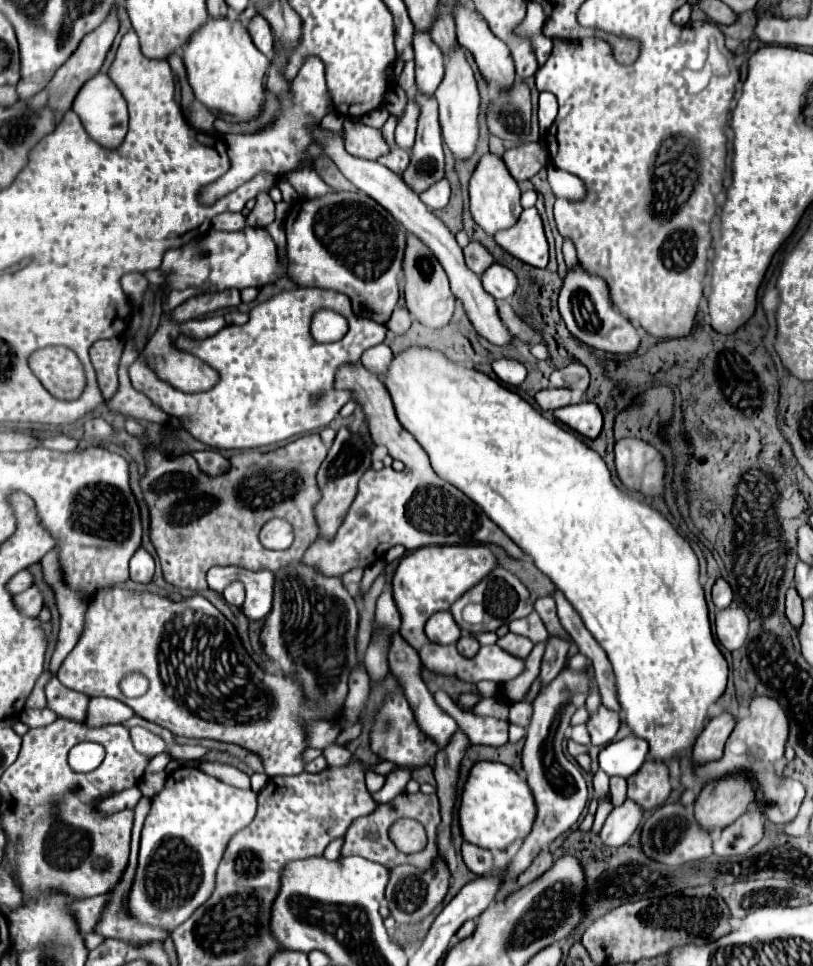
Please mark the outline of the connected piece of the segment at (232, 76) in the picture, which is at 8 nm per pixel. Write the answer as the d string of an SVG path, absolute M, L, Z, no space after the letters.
M236 15L208 17L208 21L196 29L184 45L182 59L194 97L218 117L228 122L248 122L260 113L264 103L262 79L270 59L256 49L248 29Z

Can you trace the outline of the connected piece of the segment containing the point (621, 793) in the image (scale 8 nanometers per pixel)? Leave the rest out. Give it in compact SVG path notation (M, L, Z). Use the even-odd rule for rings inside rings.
M612 777L610 779L610 801L614 807L626 801L626 779L622 777Z

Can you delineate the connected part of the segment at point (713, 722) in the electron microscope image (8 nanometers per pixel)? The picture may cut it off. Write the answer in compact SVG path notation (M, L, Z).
M728 711L710 719L706 723L704 731L700 733L700 737L694 743L692 759L696 763L698 761L706 763L706 761L712 761L712 759L720 759L720 755L724 751L724 743L728 739L728 735L734 731L734 727L736 727L736 719Z

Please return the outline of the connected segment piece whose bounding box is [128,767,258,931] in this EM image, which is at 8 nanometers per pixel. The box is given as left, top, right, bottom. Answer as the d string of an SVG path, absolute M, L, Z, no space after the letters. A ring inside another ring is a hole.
M178 767L166 777L166 785L162 793L154 795L152 809L144 821L142 841L140 841L140 857L136 881L132 885L132 893L128 895L130 913L144 921L158 925L166 931L182 925L214 891L214 875L216 867L226 851L228 841L244 827L248 827L256 817L256 793L252 789L238 789L218 781L212 775L202 773L198 767Z

